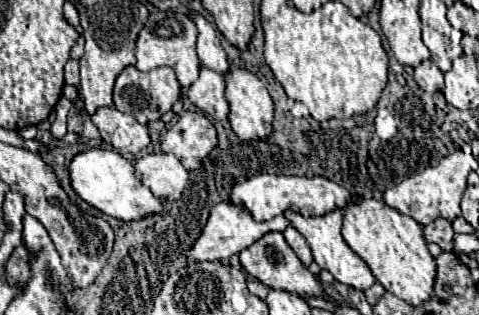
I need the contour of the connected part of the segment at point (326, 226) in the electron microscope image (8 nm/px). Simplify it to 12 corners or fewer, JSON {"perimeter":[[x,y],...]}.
{"perimeter":[[286,211],[336,281],[366,291],[368,265],[342,239],[342,211],[300,217]]}

